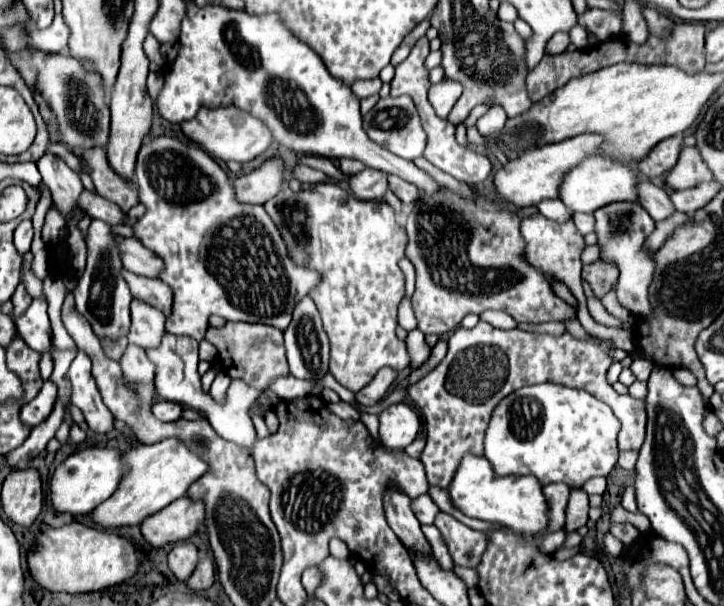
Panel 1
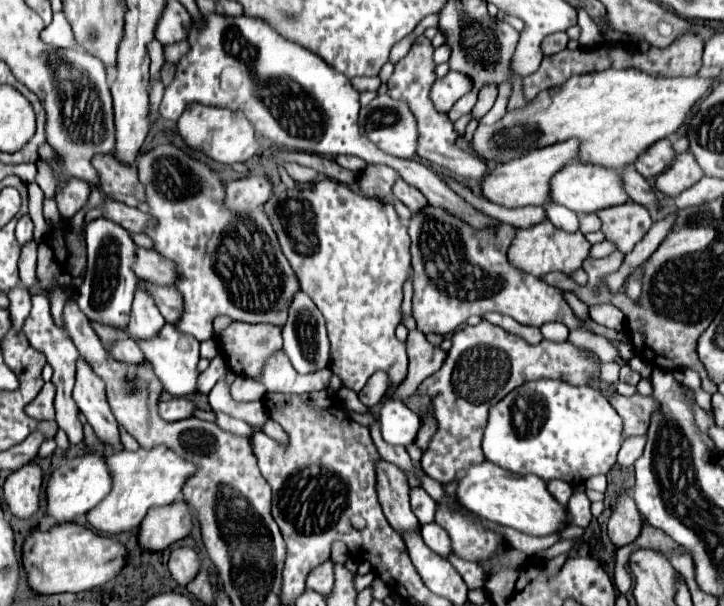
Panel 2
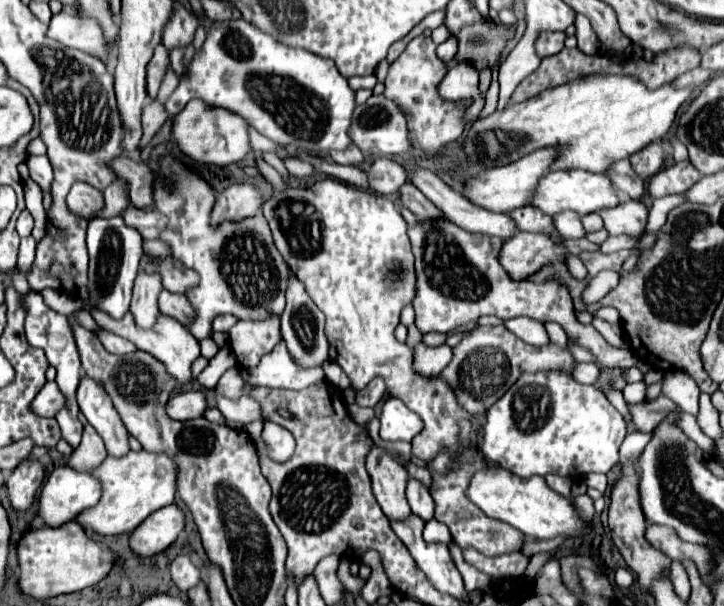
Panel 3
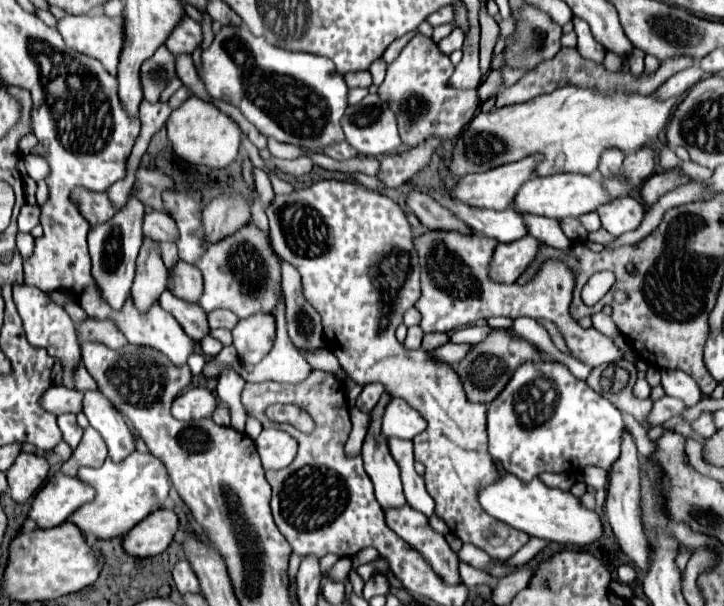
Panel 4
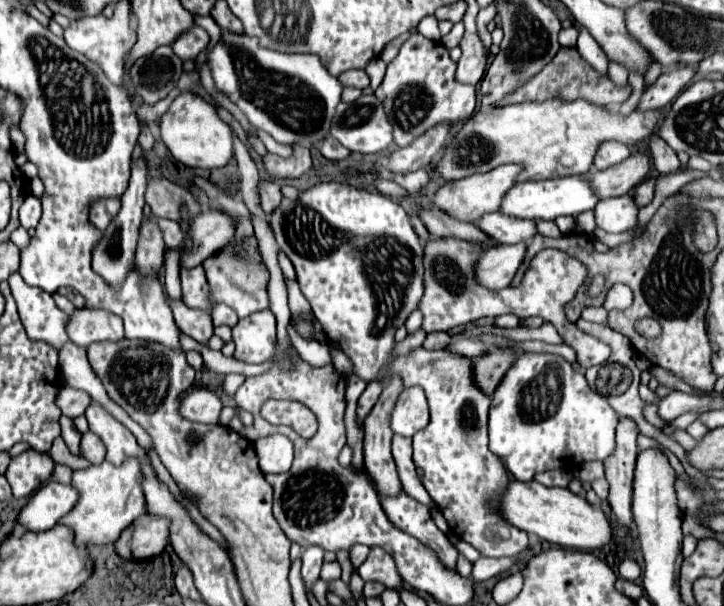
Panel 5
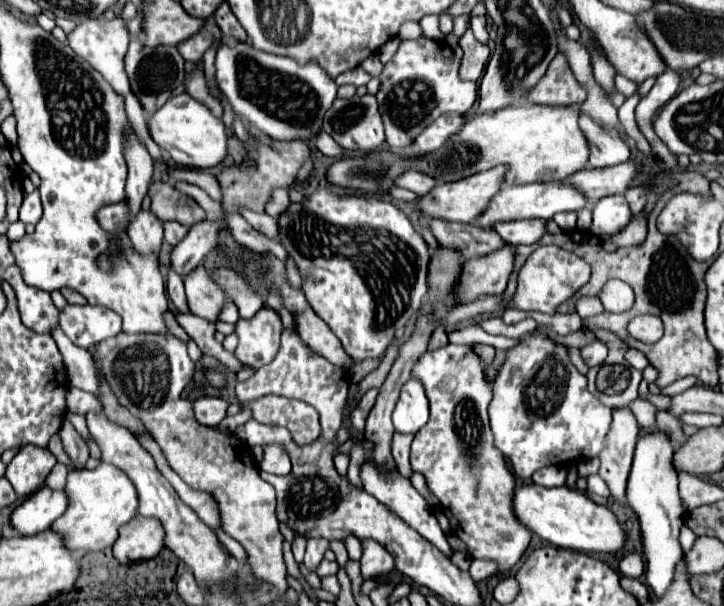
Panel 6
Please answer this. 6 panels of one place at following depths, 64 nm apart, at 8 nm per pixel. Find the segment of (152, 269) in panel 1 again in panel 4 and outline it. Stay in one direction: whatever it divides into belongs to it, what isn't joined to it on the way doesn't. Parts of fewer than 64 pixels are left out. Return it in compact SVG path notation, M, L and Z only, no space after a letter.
M178 262L174 266L174 284L172 284L172 292L174 296L178 296L180 300L190 300L190 304L198 304L198 296L202 296L202 272L198 272L198 268L194 268L192 264L186 262Z

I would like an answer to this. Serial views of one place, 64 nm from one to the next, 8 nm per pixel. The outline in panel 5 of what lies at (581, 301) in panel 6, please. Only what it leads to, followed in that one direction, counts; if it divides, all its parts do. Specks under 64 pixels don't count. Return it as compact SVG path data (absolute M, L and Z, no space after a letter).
M586 306L586 308L582 308L582 318L584 320L606 324L606 316L608 316L608 312L604 310L604 306Z

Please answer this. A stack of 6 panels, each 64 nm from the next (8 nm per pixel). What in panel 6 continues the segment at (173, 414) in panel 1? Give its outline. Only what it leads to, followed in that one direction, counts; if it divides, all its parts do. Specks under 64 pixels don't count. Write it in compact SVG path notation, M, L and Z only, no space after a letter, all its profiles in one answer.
M198 396L194 400L196 420L204 426L216 426L226 418L228 402L220 396Z

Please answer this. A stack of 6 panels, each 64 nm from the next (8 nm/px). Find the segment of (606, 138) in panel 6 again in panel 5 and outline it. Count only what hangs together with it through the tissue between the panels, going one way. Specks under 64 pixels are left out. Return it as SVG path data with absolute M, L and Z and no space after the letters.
M606 140L598 146L598 154L594 156L594 170L606 170L614 164L620 164L626 156L630 156L630 148L626 144L618 144L616 140Z

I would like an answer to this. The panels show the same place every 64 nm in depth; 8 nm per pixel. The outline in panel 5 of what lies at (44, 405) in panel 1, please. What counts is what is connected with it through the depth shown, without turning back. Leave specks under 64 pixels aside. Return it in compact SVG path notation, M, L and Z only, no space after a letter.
M70 386L60 388L60 392L56 396L56 404L60 406L62 414L70 416L70 418L83 415L86 412L86 408L90 406L90 402L92 402L90 394L86 394L86 392L76 388L70 388Z

